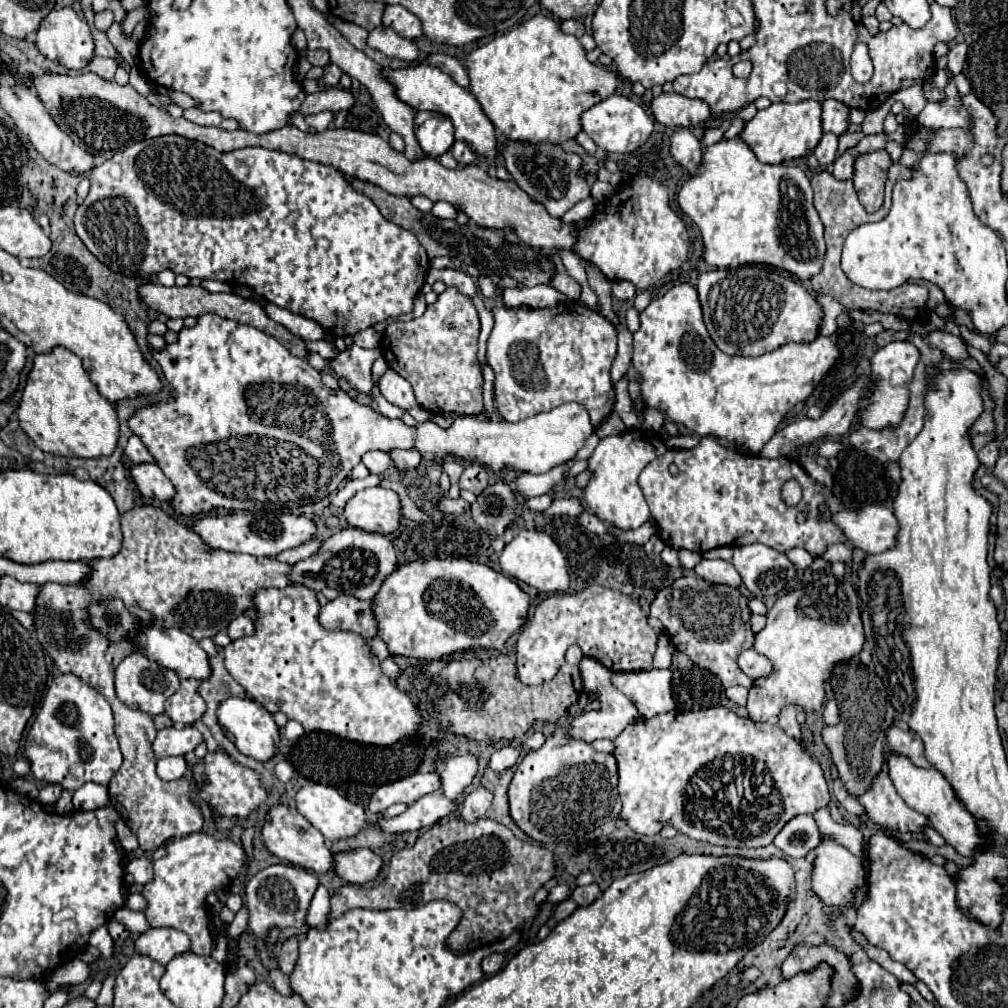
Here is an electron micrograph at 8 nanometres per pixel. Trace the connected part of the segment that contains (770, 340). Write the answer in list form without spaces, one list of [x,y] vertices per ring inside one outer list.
[[[769,265],[701,273],[697,291],[707,331],[715,345],[727,355],[761,355],[789,341],[813,341],[823,319],[821,305],[807,293],[807,289]]]

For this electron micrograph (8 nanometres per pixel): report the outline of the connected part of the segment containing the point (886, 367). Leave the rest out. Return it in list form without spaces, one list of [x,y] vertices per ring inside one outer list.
[[[893,341],[875,353],[875,357],[871,359],[873,387],[871,387],[871,395],[865,403],[865,411],[859,417],[865,427],[883,429],[887,425],[897,425],[901,421],[903,411],[907,409],[908,386],[913,378],[917,361],[919,361],[919,349],[911,341]]]

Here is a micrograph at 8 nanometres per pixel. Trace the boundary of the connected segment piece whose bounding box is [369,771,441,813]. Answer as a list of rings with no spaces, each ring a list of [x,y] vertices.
[[[437,771],[413,773],[413,775],[395,781],[395,783],[381,785],[369,801],[369,811],[371,813],[383,813],[393,803],[411,805],[413,801],[421,799],[427,793],[437,791],[439,787],[441,787],[441,777]]]

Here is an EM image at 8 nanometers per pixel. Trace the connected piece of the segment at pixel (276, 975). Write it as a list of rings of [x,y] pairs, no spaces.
[[[269,969],[269,979],[271,979],[273,987],[275,987],[281,995],[291,995],[291,989],[289,989],[289,977],[287,977],[281,969]]]

